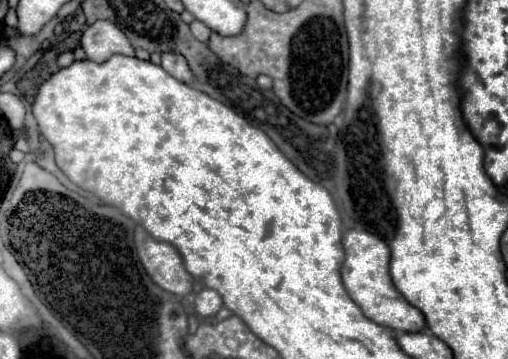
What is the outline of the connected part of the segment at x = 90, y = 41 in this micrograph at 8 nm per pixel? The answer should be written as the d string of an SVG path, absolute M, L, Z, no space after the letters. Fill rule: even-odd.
M95 21L83 31L81 37L81 47L87 53L87 59L95 63L107 61L111 55L121 53L121 55L135 55L129 39L115 27L113 23L107 21Z

